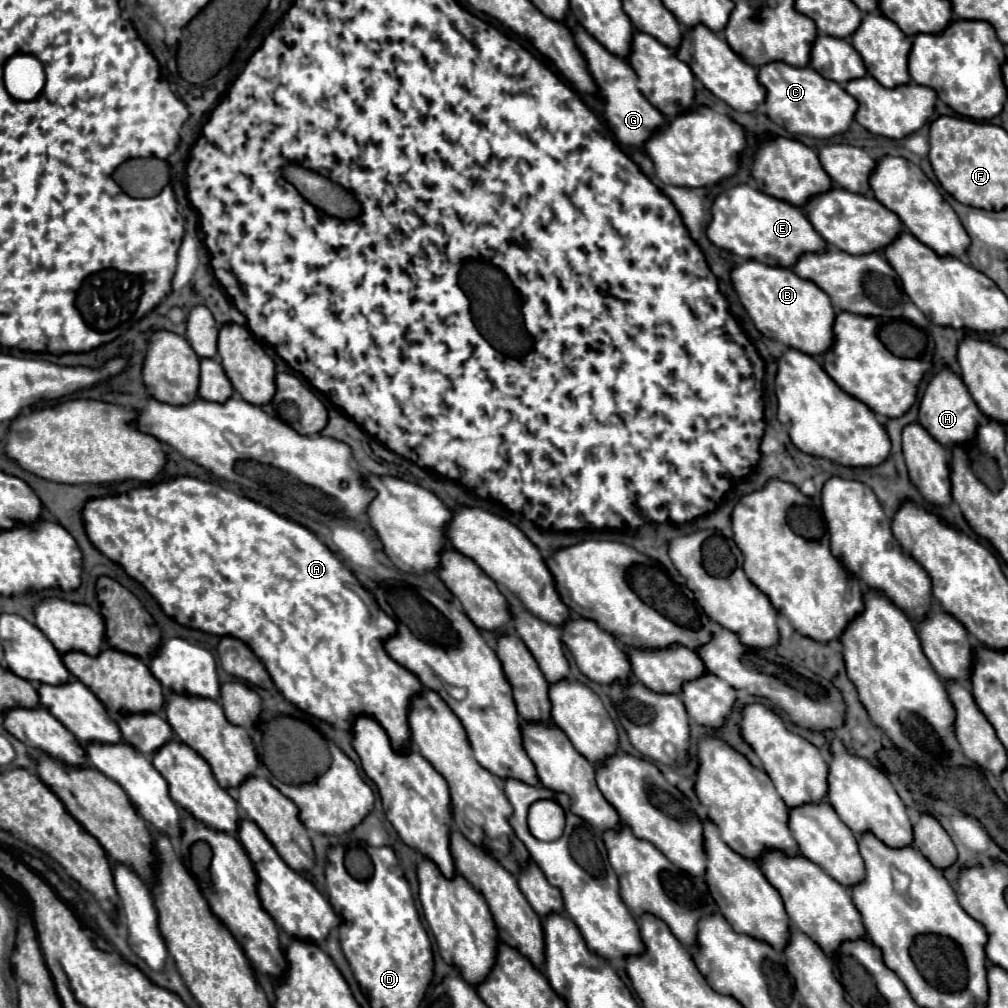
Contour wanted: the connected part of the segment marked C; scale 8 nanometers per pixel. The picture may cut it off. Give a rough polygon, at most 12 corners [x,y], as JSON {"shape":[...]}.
{"shape":[[781,61],[759,69],[769,119],[793,135],[841,135],[843,85]]}

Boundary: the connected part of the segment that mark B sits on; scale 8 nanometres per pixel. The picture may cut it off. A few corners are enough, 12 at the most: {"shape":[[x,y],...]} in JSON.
{"shape":[[745,261],[731,281],[765,337],[823,355],[829,295],[791,269]]}

